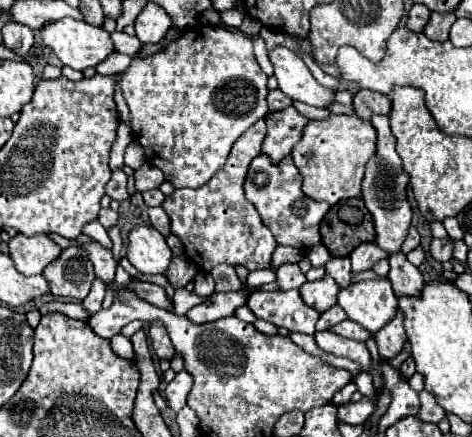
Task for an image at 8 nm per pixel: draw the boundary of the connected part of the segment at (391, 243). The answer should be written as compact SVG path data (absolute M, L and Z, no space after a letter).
M379 115L379 117L371 117L371 123L377 129L377 153L369 161L369 167L365 171L363 201L365 201L365 207L369 209L369 213L373 215L373 223L375 223L375 231L377 231L375 243L389 255L395 255L395 253L401 253L401 245L403 245L403 241L407 237L407 229L411 225L411 205L407 203L407 195L405 195L405 187L409 181L401 169L401 157L395 151L397 139L393 137L393 133L389 129L389 119L385 115Z

